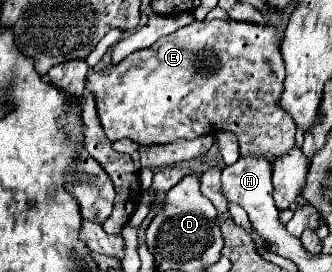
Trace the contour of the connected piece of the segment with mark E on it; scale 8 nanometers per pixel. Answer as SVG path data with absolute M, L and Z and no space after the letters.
M214 19L194 21L160 37L152 47L130 53L122 63L90 73L86 91L94 95L102 129L112 143L130 139L140 145L156 145L176 139L196 139L216 131L232 131L238 137L240 155L256 153L274 161L280 153L292 149L296 133L292 117L280 107L284 77L284 61L274 27Z

